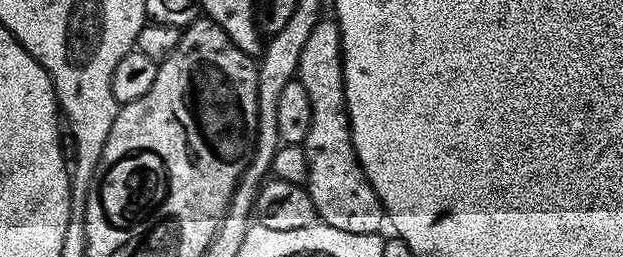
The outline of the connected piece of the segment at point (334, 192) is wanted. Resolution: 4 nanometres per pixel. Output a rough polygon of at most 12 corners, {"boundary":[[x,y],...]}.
{"boundary":[[319,18],[296,76],[312,101],[306,183],[321,222],[377,235],[356,157],[337,22]]}

